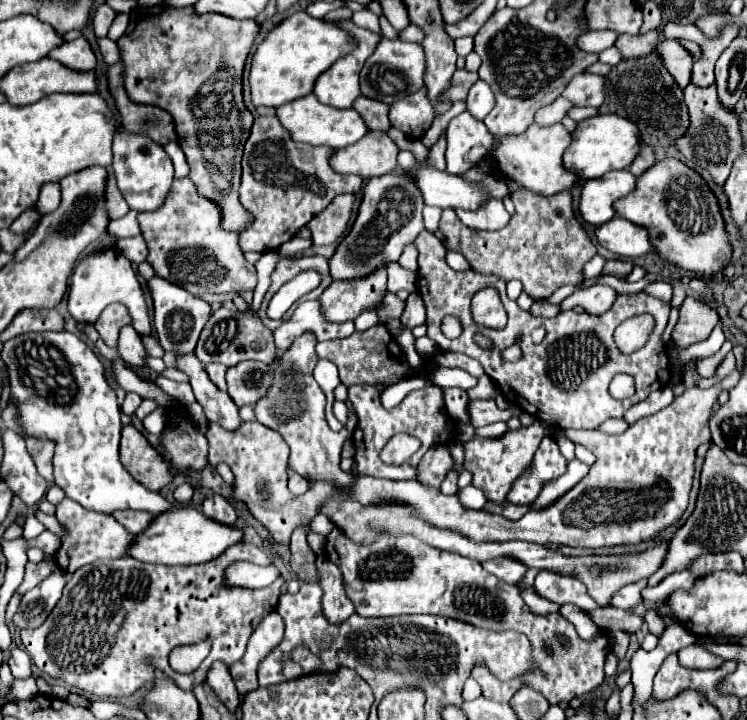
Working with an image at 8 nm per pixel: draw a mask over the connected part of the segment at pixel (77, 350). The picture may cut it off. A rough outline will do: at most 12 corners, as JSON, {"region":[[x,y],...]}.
{"region":[[71,332],[3,344],[23,436],[87,510],[171,510],[121,466],[121,410]]}

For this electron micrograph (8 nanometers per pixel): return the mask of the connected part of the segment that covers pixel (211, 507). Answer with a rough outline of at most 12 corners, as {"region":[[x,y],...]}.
{"region":[[219,494],[201,504],[207,518],[233,526],[233,504]]}

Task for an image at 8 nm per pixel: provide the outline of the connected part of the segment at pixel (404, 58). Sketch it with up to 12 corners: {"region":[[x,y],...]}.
{"region":[[381,38],[361,94],[393,104],[423,86],[421,44]]}

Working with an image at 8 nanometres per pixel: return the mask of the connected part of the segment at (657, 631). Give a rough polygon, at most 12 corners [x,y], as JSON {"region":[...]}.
{"region":[[652,610],[645,621],[649,631],[660,638],[665,623]]}

